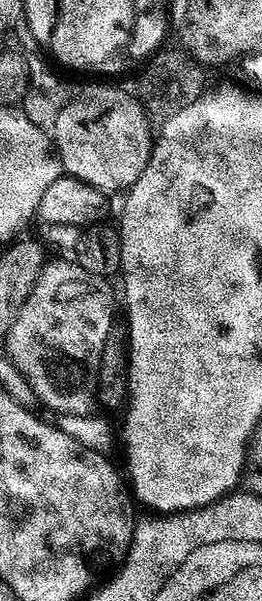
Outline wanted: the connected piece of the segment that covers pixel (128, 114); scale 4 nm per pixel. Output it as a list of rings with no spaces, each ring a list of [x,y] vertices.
[[[88,84],[80,93],[73,95],[62,106],[61,113],[55,119],[50,129],[50,139],[54,145],[56,159],[60,167],[67,175],[83,184],[89,184],[99,192],[111,194],[111,192],[123,193],[131,188],[134,182],[146,170],[146,162],[152,153],[154,132],[148,129],[149,113],[144,111],[143,104],[135,95],[132,96],[124,88],[115,88],[112,84]]]

